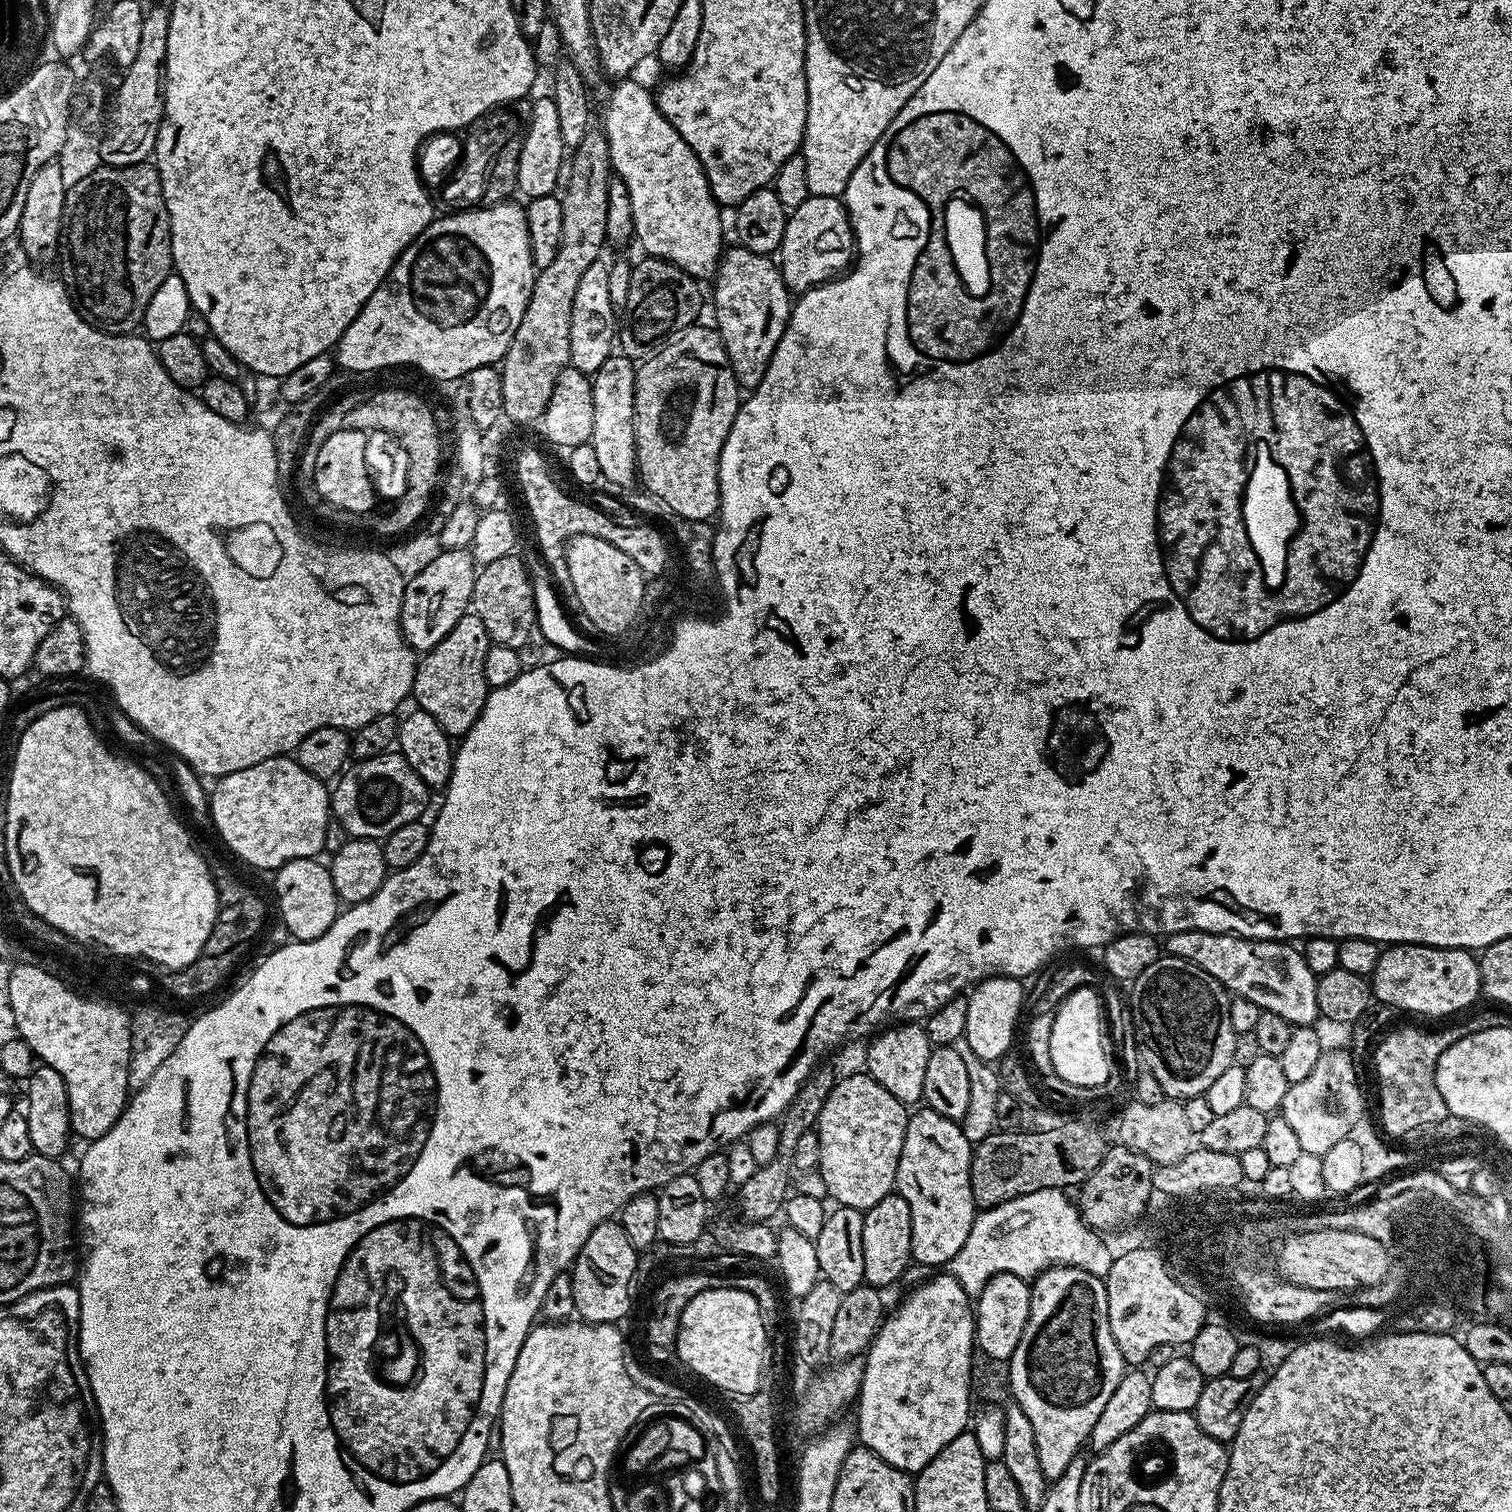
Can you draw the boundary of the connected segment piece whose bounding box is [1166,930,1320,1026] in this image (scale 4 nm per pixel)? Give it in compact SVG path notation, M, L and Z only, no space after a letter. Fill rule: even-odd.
M1186 930L1167 937L1167 955L1177 956L1210 974L1229 993L1250 998L1254 1006L1265 1012L1281 1015L1292 1026L1315 1025L1318 1008L1318 977L1306 966L1299 947L1279 940L1249 940L1230 932L1199 932Z

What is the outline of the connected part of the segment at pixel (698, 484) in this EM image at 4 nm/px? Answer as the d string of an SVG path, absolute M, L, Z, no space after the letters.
M693 326L683 329L673 339L677 339L673 344L665 343L659 351L643 361L636 370L636 389L634 390L634 442L636 443L636 470L639 483L644 483L641 484L643 491L662 498L667 506L670 506L682 518L691 522L695 520L711 521L720 511L720 455L722 454L722 446L726 446L726 438L730 434L730 426L734 426L734 418L738 414L742 403L742 391L735 382L734 372L728 361L722 338L715 327L700 327Z

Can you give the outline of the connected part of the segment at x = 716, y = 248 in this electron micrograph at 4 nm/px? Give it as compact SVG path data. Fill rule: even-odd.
M624 78L612 88L608 101L604 104L604 125L602 131L610 146L612 171L626 182L630 190L632 207L632 230L635 239L645 248L648 256L657 256L659 260L669 260L683 272L697 278L715 277L716 265L725 251L724 224L720 221L721 205L712 197L708 179L699 158L690 150L690 146L674 130L671 122L660 113L653 93L647 92L636 78Z

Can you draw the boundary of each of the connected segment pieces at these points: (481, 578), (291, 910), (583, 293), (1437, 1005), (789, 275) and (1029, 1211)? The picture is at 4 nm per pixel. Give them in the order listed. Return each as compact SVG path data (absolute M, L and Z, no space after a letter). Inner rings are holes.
M513 554L498 558L477 571L470 612L471 615L482 618L482 626L486 626L492 644L524 650L532 632L534 636L537 631L536 599L532 578L528 574L528 564L520 561L518 557L519 555Z
M319 859L291 860L280 868L275 869L276 876L276 896L280 899L280 916L284 919L284 924L288 927L288 932L293 941L313 940L330 926L338 915L338 901L334 882L330 878L328 864Z
M598 259L582 274L578 281L578 290L574 290L574 310L570 314L570 364L580 372L595 374L598 366L606 362L608 356L613 355L614 341L618 336L618 314L610 306L610 274L608 264Z
M1394 944L1385 947L1370 977L1372 995L1377 1001L1417 1012L1420 1016L1448 1016L1481 999L1480 962L1463 948L1431 948L1429 944Z
M809 196L802 206L791 209L786 234L778 253L778 267L789 293L816 288L843 273L854 260L854 237L843 199L835 196Z
M1047 1188L1031 1192L1029 1196L1020 1196L1005 1204L999 1204L996 1208L985 1208L977 1215L972 1223L970 1234L966 1234L966 1242L962 1242L962 1250L950 1265L951 1275L966 1290L969 1298L979 1296L986 1286L986 1282L992 1276L998 1274L1018 1274L1025 1278L1035 1278L1048 1268L1060 1266L1074 1266L1086 1270L1090 1274L1101 1278L1107 1277L1114 1259L1114 1252L1108 1249L1105 1238L1099 1231L1093 1231L1085 1224L1079 1207L1068 1201L1067 1191L1058 1188Z

